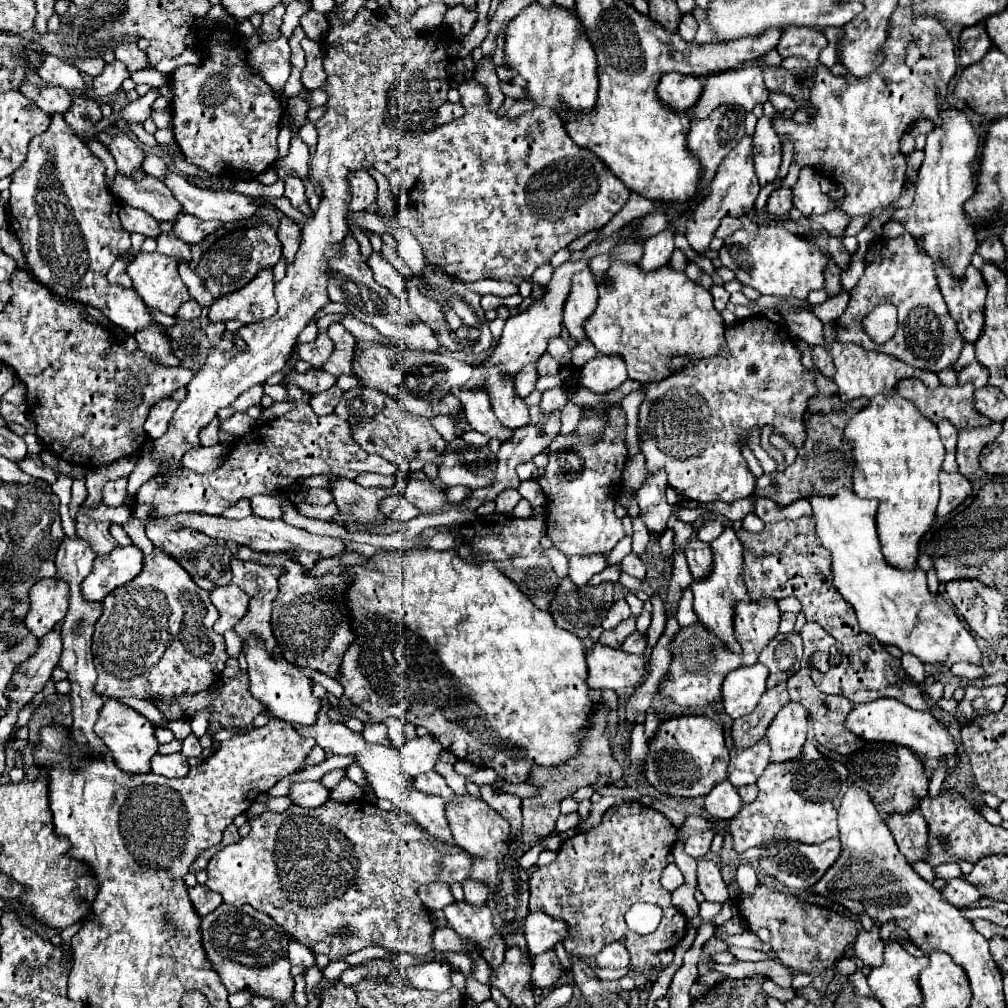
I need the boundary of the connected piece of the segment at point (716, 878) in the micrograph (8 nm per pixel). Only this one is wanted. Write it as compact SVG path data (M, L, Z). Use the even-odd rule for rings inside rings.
M703 858L697 862L697 882L699 882L699 890L703 892L707 902L723 904L725 900L729 900L727 884L723 882L721 870L713 860Z

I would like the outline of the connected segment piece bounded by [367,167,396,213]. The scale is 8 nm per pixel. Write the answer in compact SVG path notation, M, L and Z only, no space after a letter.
M373 167L367 169L367 171L376 180L378 185L378 196L376 203L378 204L379 211L385 213L394 212L396 208L396 198L390 191L387 177L379 173Z

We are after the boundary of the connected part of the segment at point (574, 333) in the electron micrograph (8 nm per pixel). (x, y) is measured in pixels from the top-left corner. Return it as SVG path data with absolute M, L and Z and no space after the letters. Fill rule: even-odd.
M587 268L581 274L575 274L571 294L565 302L565 318L563 318L565 328L569 330L569 336L575 342L585 338L583 324L597 308L597 298L599 298L599 292L591 270Z

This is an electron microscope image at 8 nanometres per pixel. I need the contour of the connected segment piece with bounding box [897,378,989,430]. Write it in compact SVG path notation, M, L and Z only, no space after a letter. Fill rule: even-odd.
M911 378L911 380L901 380L901 382L897 384L897 394L899 394L901 398L905 398L905 400L911 400L911 402L917 406L917 410L919 410L925 418L929 418L933 424L939 424L941 420L949 420L955 428L961 428L961 430L969 430L969 428L975 428L975 426L987 426L987 424L989 424L987 418L983 418L981 414L975 414L973 390L975 390L973 384L965 384L965 386L957 384L957 386L953 386L953 388L949 388L949 386L939 386L939 388L931 390L931 388L923 386L923 384L921 384L919 380L915 380L915 378Z

